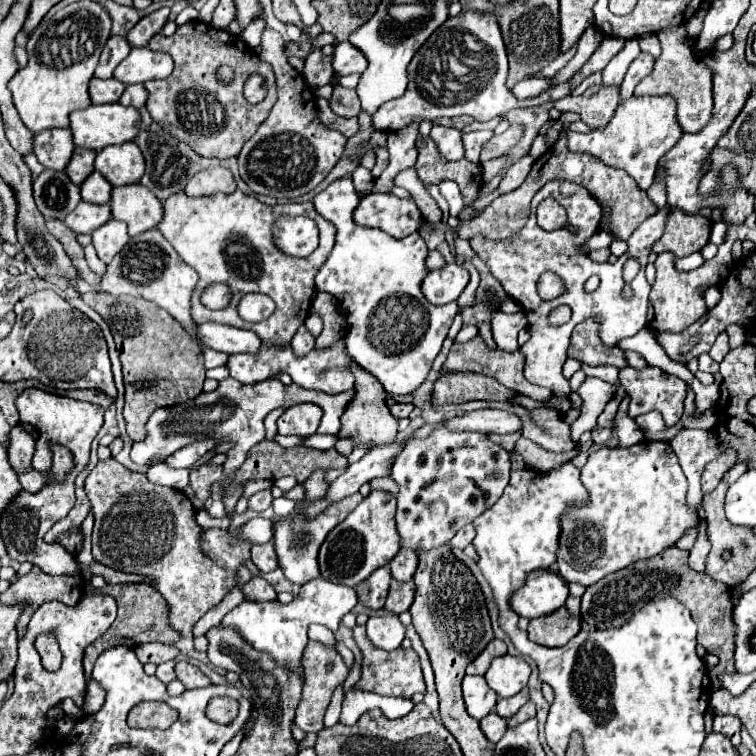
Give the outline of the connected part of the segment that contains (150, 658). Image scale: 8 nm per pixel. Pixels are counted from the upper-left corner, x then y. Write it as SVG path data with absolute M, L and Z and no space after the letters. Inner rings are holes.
M143 643L135 647L135 653L141 663L165 663L171 661L179 655L179 649L173 645L163 645L163 643Z

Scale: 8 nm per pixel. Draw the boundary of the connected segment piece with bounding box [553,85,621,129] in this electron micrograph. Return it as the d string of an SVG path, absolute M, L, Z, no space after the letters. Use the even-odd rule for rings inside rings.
M595 85L589 87L583 95L579 97L565 97L555 101L555 109L565 113L565 111L575 111L581 115L583 123L587 123L591 129L599 129L605 127L609 123L609 119L615 115L615 109L619 105L619 91L613 87L603 87L603 85Z

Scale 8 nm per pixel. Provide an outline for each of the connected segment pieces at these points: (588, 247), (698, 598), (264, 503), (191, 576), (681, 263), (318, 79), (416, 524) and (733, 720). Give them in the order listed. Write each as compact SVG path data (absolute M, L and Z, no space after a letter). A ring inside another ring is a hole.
M599 230L593 234L587 242L585 242L583 247L587 252L601 248L608 248L610 247L613 239L614 237L608 232Z
M677 545L663 549L659 555L643 561L635 561L627 565L625 569L619 569L593 587L589 587L581 599L581 611L583 611L583 621L597 629L611 629L611 627L621 627L629 623L629 619L639 611L645 601L655 601L663 597L675 597L679 603L683 603L695 623L699 625L699 643L707 649L707 653L715 653L719 657L719 663L709 671L709 677L715 679L721 673L733 673L733 621L731 621L731 611L733 611L733 599L731 599L731 589L725 583L719 583L711 579L705 573L697 573L689 567L687 563L689 551L679 549Z
M269 489L261 491L261 493L255 493L253 497L249 497L249 509L253 509L253 511L265 511L265 509L271 507L271 501L273 501L273 497L271 497Z
M111 455L99 459L95 469L85 479L85 491L93 507L99 505L99 519L95 519L93 529L93 557L97 563L113 567L123 573L135 573L153 579L153 587L165 597L171 607L171 625L181 631L183 637L193 639L193 625L213 609L223 595L235 585L235 573L217 567L201 549L203 529L195 521L195 507L185 497L185 493L173 487L153 485L145 475L133 473Z
M700 252L691 254L688 257L676 258L675 266L679 271L690 271L700 267L705 262Z
M315 51L307 57L305 69L303 69L303 77L309 85L325 85L331 83L331 79L335 77L333 65L331 65L331 57L325 57L321 51Z
M433 431L429 439L417 439L405 447L405 451L395 459L393 479L399 485L397 491L397 531L403 549L431 551L451 541L451 537L477 515L489 509L501 495L503 487L509 483L511 461L509 451L493 443L485 433L453 433L453 431Z
M717 715L713 721L713 733L727 735L735 747L741 745L739 731L741 731L741 721L733 715Z

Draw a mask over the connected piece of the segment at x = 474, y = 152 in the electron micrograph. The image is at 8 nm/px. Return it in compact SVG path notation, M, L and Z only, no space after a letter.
M473 131L473 133L465 133L463 135L463 143L465 143L465 159L479 163L479 153L481 147L493 137L493 131Z

